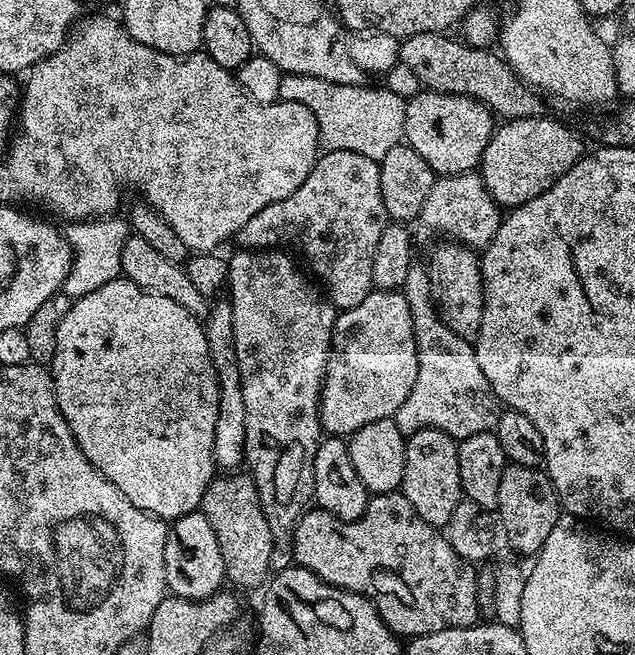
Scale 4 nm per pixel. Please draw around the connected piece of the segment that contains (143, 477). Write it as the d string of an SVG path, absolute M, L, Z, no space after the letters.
M111 280L90 294L77 296L72 300L66 318L58 326L56 349L50 365L52 384L56 387L56 401L86 458L116 487L136 508L151 516L159 516L165 522L177 520L197 511L204 497L205 490L214 479L214 461L212 450L214 444L214 422L218 422L218 378L216 367L212 364L210 350L206 342L203 323L190 310L182 310L178 302L162 298L158 294L139 288L133 280Z

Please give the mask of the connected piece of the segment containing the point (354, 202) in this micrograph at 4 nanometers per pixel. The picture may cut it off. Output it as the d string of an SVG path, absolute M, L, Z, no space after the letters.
M334 149L317 159L306 182L294 194L266 206L266 210L258 210L240 228L238 240L248 250L276 250L293 244L316 271L315 279L322 285L326 299L333 308L343 310L358 306L373 291L374 249L389 222L386 202L382 202L379 163L365 154Z

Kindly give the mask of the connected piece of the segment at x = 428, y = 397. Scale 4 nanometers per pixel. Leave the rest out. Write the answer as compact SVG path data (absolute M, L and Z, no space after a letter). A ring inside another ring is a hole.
M411 267L402 291L410 306L410 318L414 326L418 378L414 382L414 390L410 390L406 402L402 402L396 411L396 425L405 434L420 428L437 428L457 441L495 429L498 401L490 382L486 382L486 374L482 374L482 369L478 367L475 347L469 341L458 338L458 334L436 326L440 324L440 319L432 302L427 267ZM424 324L433 324L436 328L424 328Z

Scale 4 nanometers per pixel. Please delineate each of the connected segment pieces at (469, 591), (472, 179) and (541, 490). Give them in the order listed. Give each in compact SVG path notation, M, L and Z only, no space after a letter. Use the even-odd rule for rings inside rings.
M403 491L381 492L373 495L369 499L368 509L356 520L339 520L338 517L331 516L329 512L323 510L312 511L305 511L290 537L292 552L296 555L295 563L301 568L309 568L315 576L322 578L327 584L333 584L339 588L357 592L359 596L364 596L367 600L372 601L372 604L376 608L376 613L384 619L386 626L391 632L396 633L401 638L415 638L417 636L425 636L428 632L437 632L438 630L446 630L447 628L470 628L473 624L477 623L480 616L478 594L476 593L477 569L469 564L467 560L460 559L458 554L454 554L447 535L443 531L431 528L422 518L418 518L414 506L410 506L410 502L404 497ZM392 527L396 527L396 532L391 532Z
M475 171L460 172L457 176L440 176L436 184L430 190L426 202L422 206L418 217L418 224L424 228L429 228L432 232L441 232L441 237L457 244L466 244L473 250L483 250L488 247L488 243L494 238L494 234L500 228L502 219L502 209L488 192L484 179Z
M509 463L502 474L502 482L498 485L496 512L503 539L504 536L508 539L509 546L518 555L532 558L542 550L546 538L550 538L550 530L554 530L562 514L562 505L552 488L552 480L547 471Z

